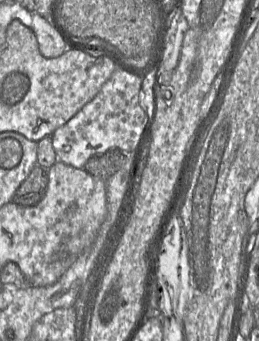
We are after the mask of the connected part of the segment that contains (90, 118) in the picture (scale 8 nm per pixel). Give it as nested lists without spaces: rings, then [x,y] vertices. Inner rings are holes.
[[[117,67],[98,94],[51,135],[58,160],[75,168],[83,168],[92,156],[110,149],[132,153],[141,149],[148,124],[146,112],[140,105],[143,77]]]

